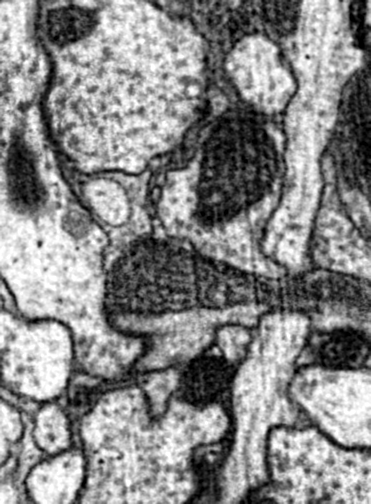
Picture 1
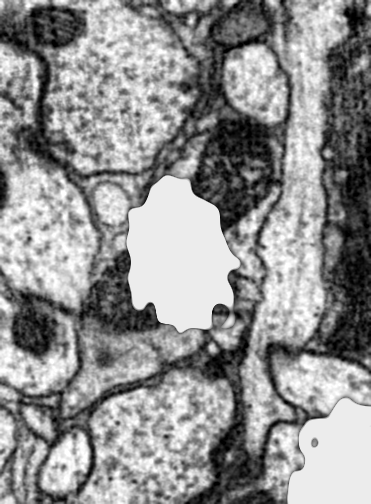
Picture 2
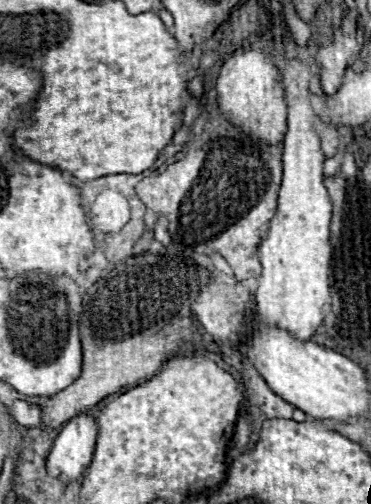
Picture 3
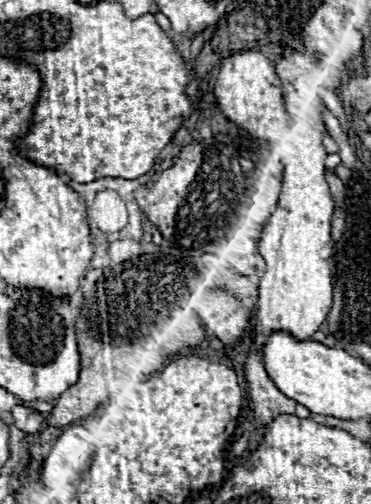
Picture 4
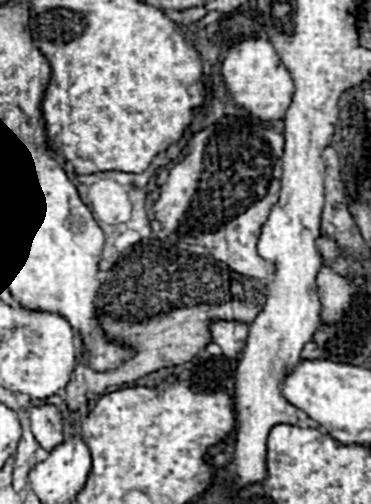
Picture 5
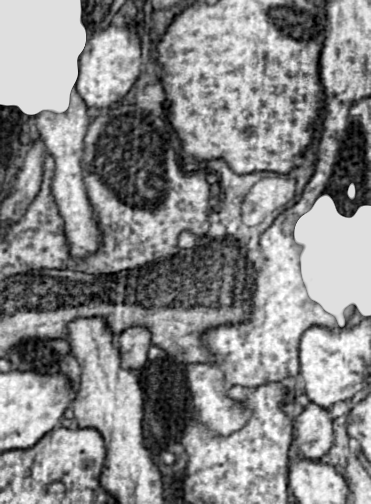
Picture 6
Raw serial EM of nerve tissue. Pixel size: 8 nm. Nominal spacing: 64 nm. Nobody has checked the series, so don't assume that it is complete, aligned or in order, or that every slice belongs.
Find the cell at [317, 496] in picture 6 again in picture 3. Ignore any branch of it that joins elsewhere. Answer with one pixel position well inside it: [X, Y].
[74, 446]

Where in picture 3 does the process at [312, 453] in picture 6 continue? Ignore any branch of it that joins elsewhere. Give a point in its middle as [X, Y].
[27, 415]

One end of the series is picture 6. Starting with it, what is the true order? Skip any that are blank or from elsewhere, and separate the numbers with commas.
6, 1, 5, 2, 4, 3

